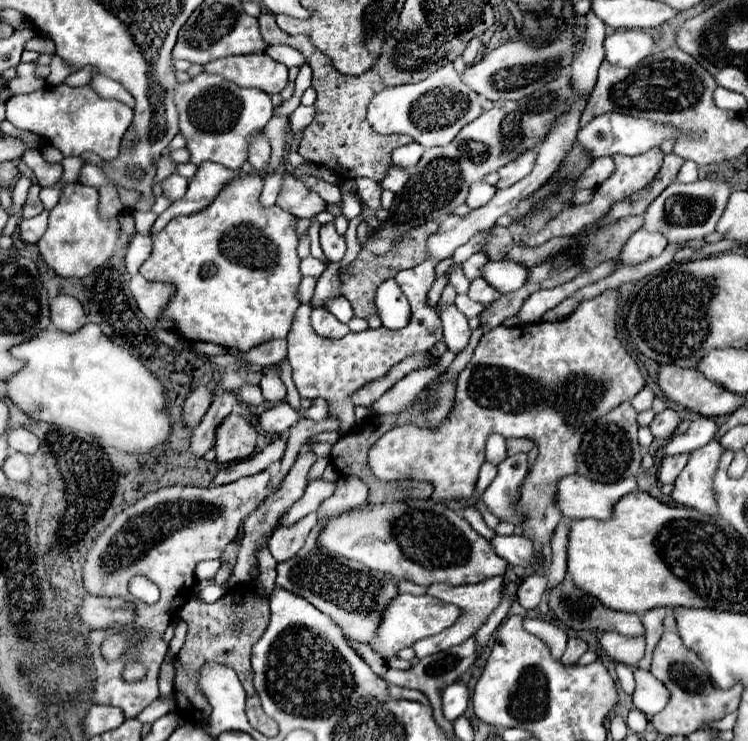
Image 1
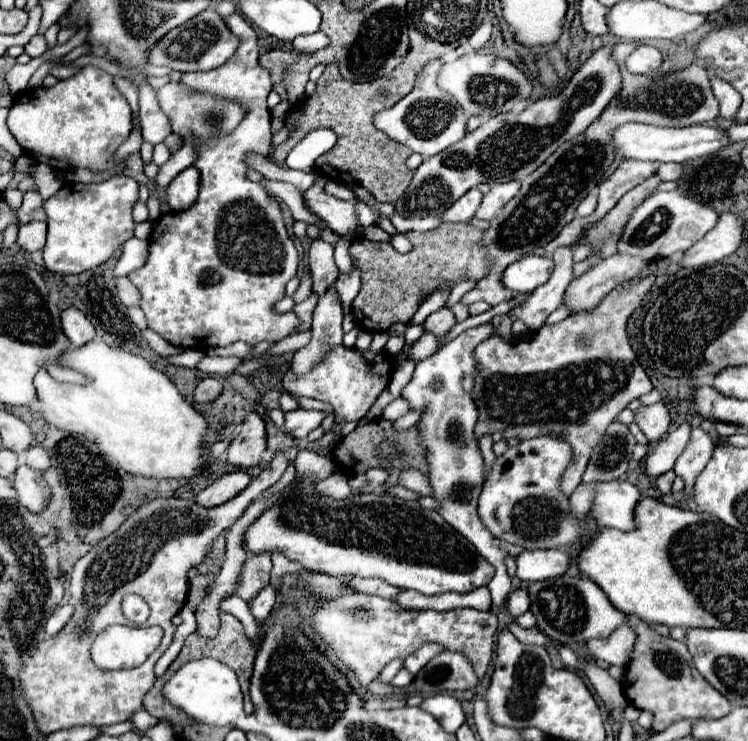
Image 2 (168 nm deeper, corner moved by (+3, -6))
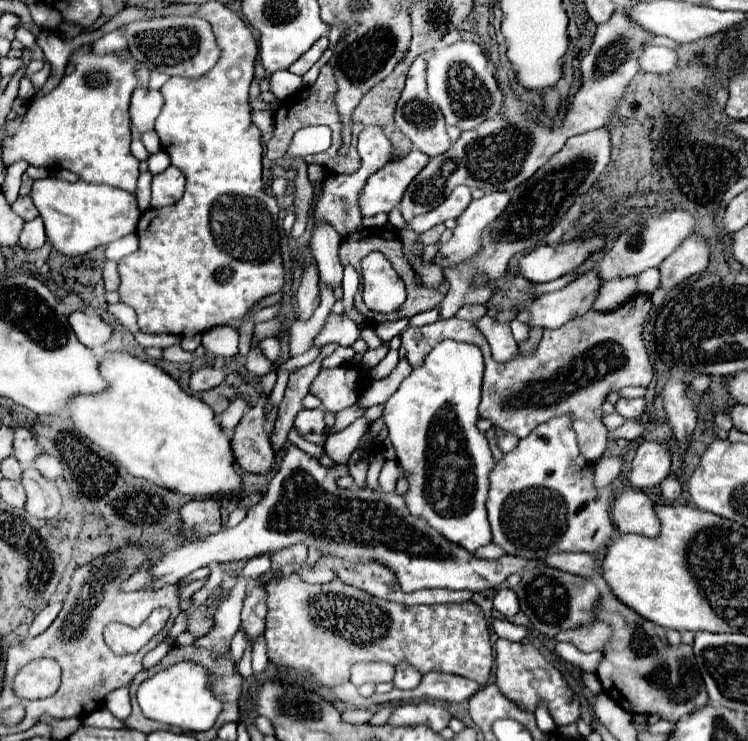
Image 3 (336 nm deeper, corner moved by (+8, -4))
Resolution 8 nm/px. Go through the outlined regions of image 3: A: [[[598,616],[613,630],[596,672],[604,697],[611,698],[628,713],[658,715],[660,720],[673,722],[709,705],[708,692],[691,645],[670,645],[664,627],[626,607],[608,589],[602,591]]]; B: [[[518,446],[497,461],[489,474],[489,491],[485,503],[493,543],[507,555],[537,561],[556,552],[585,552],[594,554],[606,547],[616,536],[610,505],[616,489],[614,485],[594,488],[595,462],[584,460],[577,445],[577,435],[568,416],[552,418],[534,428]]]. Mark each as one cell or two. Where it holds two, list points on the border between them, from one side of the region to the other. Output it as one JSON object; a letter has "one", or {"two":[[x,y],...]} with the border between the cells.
{"A":"one","B":"one"}

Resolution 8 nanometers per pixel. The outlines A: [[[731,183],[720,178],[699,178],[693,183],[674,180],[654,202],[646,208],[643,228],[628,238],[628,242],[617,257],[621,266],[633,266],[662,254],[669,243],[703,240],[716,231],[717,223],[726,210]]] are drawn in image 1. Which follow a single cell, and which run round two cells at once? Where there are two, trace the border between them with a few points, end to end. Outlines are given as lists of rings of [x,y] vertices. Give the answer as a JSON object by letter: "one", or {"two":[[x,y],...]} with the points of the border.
{"A":{"two":[[643,228],[659,232],[669,242]]}}

